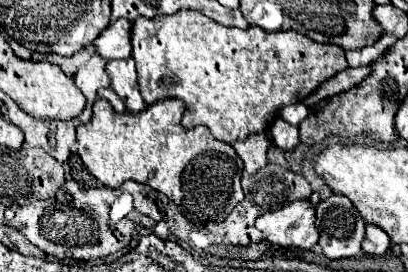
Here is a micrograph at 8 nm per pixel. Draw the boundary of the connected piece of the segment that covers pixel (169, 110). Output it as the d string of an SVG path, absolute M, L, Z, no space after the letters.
M97 99L93 103L93 119L87 125L79 125L77 129L77 155L89 169L89 173L99 179L105 187L119 187L123 181L131 179L135 183L149 185L151 189L167 195L175 201L179 211L193 223L205 225L209 221L223 221L231 209L243 201L241 189L241 169L235 149L229 143L223 143L211 135L205 125L185 131L181 127L181 115L185 111L183 101L179 99L161 99L153 105L147 105L139 113L115 113L109 101Z

